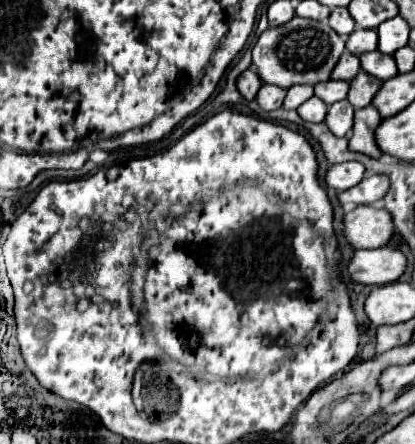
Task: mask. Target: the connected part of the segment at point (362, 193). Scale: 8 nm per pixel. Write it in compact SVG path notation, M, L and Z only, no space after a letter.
M368 175L362 183L356 187L342 191L338 195L342 205L370 205L378 199L382 199L390 189L390 179L386 175Z

